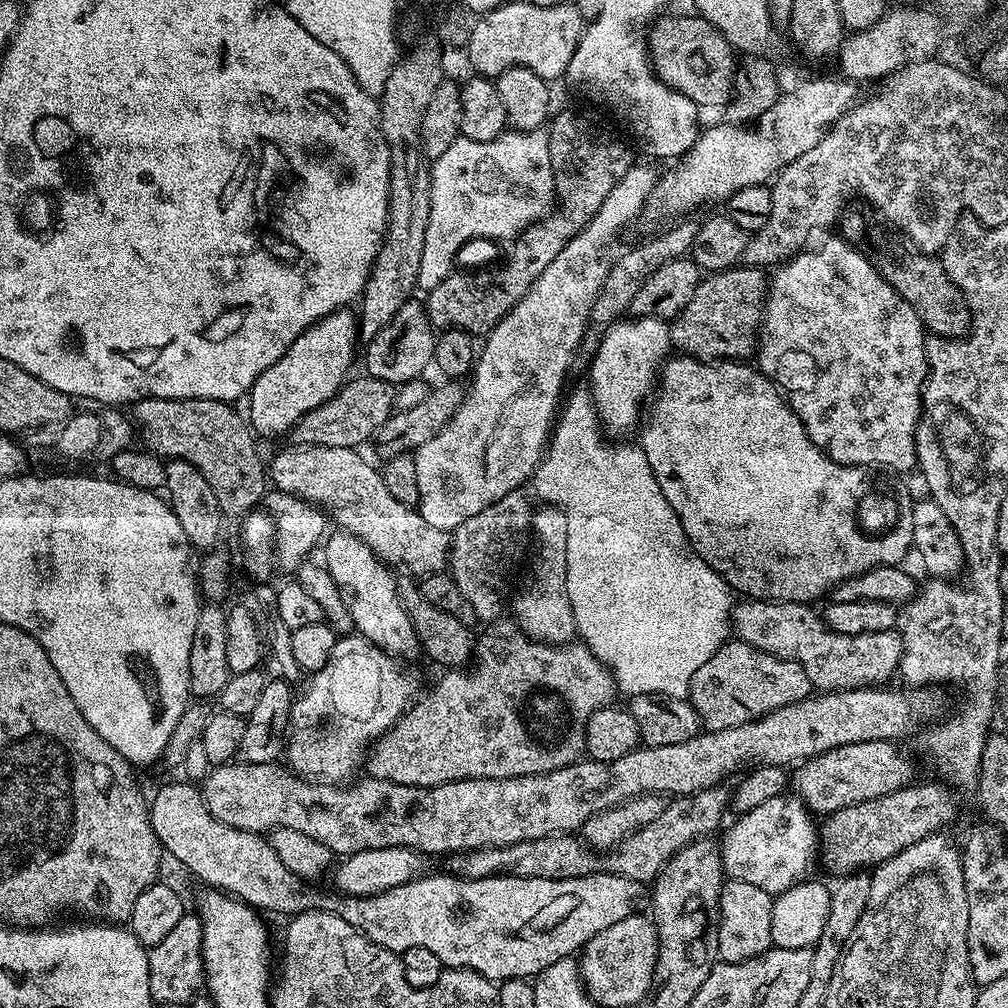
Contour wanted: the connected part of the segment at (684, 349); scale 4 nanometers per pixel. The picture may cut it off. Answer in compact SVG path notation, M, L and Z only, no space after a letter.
M737 266L705 275L698 290L694 290L692 301L670 321L673 349L677 353L709 362L747 361L748 355L751 352L753 355L758 348L769 283L765 269L755 266Z

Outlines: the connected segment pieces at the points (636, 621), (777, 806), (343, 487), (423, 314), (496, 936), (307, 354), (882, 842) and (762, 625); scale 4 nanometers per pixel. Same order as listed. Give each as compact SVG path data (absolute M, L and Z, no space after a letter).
M587 387L580 388L577 392L569 391L563 401L562 409L558 414L554 431L549 439L544 459L540 461L534 473L534 485L536 492L541 496L543 503L561 509L567 521L566 541L566 584L568 602L572 608L573 620L576 623L575 631L579 639L587 646L602 663L608 667L616 680L617 689L624 695L635 697L642 694L658 695L665 698L683 699L688 695L689 683L700 667L706 666L710 658L714 658L716 648L708 648L708 600L720 600L726 593L723 583L708 584L708 576L713 575L712 567L692 549L688 536L684 533L684 527L679 514L666 502L666 494L662 494L662 486L658 486L658 478L654 478L654 470L646 458L646 454L640 448L639 443L624 444L628 442L613 442L606 435L600 416L596 412L596 403L592 400L592 393Z
M792 794L775 796L735 818L719 841L725 877L750 882L775 898L809 875L808 867L818 856L818 824L803 800Z
M305 444L303 446L288 446L285 452L280 452L270 460L270 484L277 492L285 492L308 500L311 504L322 506L337 529L349 532L366 544L381 563L392 570L404 567L409 577L423 578L435 572L445 571L450 564L449 533L438 530L438 526L430 526L426 518L415 507L398 502L390 490L386 490L381 469L367 464L360 457L361 453L354 448L335 448L334 446L318 446Z
M409 302L402 306L402 310L398 310L398 314L394 314L394 318L390 318L390 322L386 326L382 326L382 330L378 330L378 334L373 340L367 341L366 348L368 353L364 356L364 364L367 375L378 378L382 382L393 386L399 386L408 380L419 380L425 375L424 371L430 368L433 363L432 355L436 349L437 333L432 327L432 323L428 321L428 313L423 303Z
M183 783L162 785L156 797L153 800L151 797L148 817L152 823L152 833L160 840L161 849L167 855L169 852L178 863L185 864L198 879L205 880L208 883L205 885L227 892L229 896L257 910L269 908L272 912L281 912L284 918L308 912L311 908L337 912L343 920L350 922L350 926L386 950L403 954L411 948L425 948L444 963L445 969L469 968L493 982L539 976L546 966L579 953L594 934L606 930L606 926L614 926L614 922L622 922L625 914L643 909L640 907L646 904L645 885L607 870L597 870L590 876L569 880L533 876L487 876L466 880L451 874L421 874L377 896L327 896L324 892L311 892L304 888L305 883L299 876L282 866L282 858L274 854L271 839L258 832L238 830L234 826L226 826L226 822L218 822L218 818L208 812L203 791L195 783Z
M348 308L324 316L300 334L286 354L252 384L248 393L249 412L246 412L252 430L261 437L285 435L306 413L328 401L343 387L349 375L358 335L357 317Z
M943 782L935 783L920 785L917 783L915 786L900 788L889 796L858 802L854 806L846 806L842 810L831 813L825 819L828 821L822 824L822 860L824 856L824 864L833 872L833 877L850 876L854 872L882 865L902 850L906 850L906 846L914 846L914 842L927 836L935 836L944 830L956 814L957 793Z
M751 598L741 599L741 604L737 606L732 612L732 628L735 639L745 640L750 646L754 646L758 650L762 650L766 654L774 654L783 660L793 660L798 662L798 666L802 666L802 670L806 670L806 678L810 678L813 689L816 690L847 690L850 688L867 688L869 686L880 686L888 680L891 676L897 675L900 660L904 657L904 637L899 631L893 630L891 632L875 632L874 634L838 634L831 632L824 624L824 617L819 611L815 612L815 607L806 604L795 604L794 602L778 602L777 600L754 600Z

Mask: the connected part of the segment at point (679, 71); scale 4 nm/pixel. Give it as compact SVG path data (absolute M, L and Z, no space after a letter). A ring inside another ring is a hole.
M699 14L668 15L661 15L650 32L650 55L656 77L705 109L715 104L727 105L734 95L738 71L738 56L732 45Z

